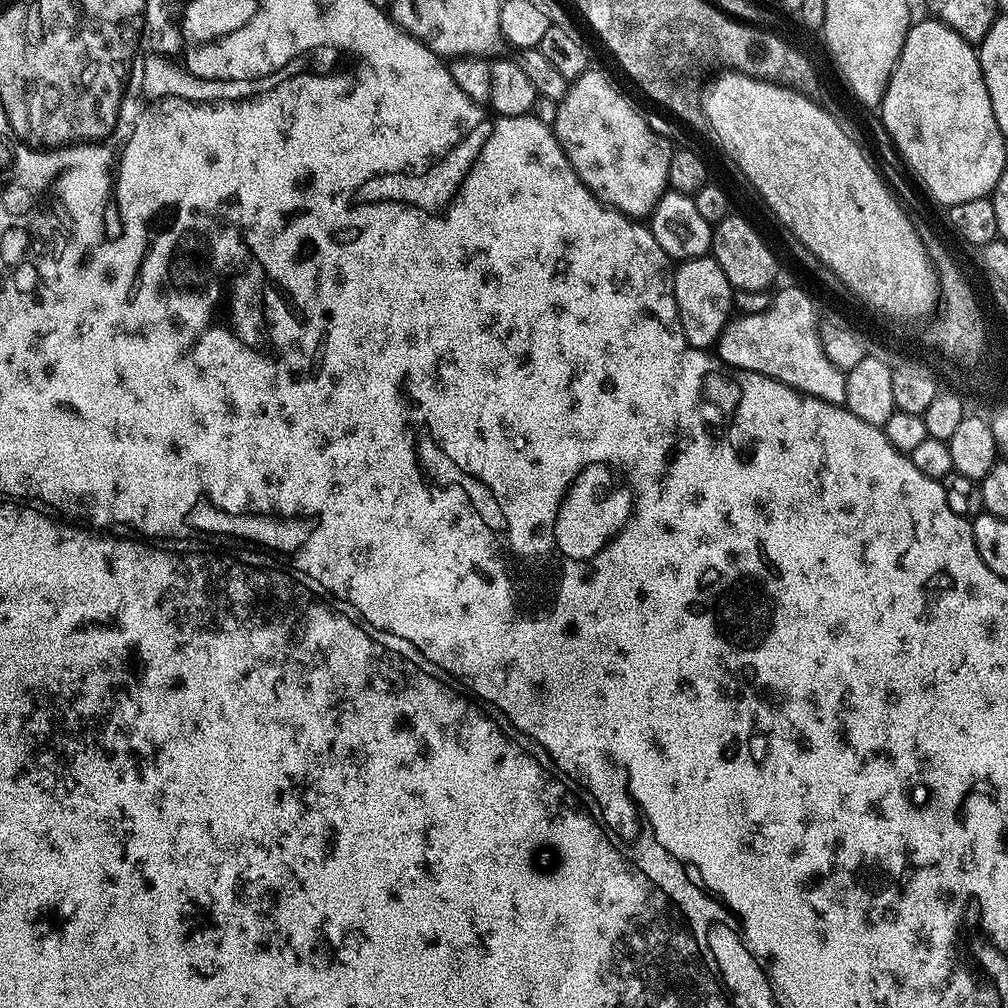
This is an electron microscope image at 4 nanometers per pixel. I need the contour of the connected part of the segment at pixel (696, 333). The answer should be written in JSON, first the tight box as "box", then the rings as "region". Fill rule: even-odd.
{"box":[672,256,734,350],"region":[[[711,256],[681,260],[672,273],[674,298],[680,315],[682,334],[686,334],[689,348],[712,350],[720,343],[724,327],[734,316],[734,289],[730,278],[722,274],[722,266]]]}

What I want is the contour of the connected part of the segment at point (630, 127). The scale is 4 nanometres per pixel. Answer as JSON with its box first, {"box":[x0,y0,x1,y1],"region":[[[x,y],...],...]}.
{"box":[554,70,674,218],"region":[[[589,70],[581,74],[576,80],[571,81],[567,94],[565,94],[563,100],[559,101],[556,110],[554,131],[556,133],[556,141],[564,147],[564,153],[566,153],[569,162],[574,166],[580,181],[582,181],[582,183],[584,183],[584,185],[586,185],[604,204],[607,204],[609,208],[616,208],[620,212],[623,212],[624,215],[633,218],[648,218],[651,217],[652,209],[655,208],[656,204],[663,198],[664,193],[669,191],[668,167],[670,166],[670,158],[674,151],[674,144],[671,144],[666,137],[659,136],[659,134],[648,125],[647,118],[644,117],[610,81],[608,81],[606,73]]]}

